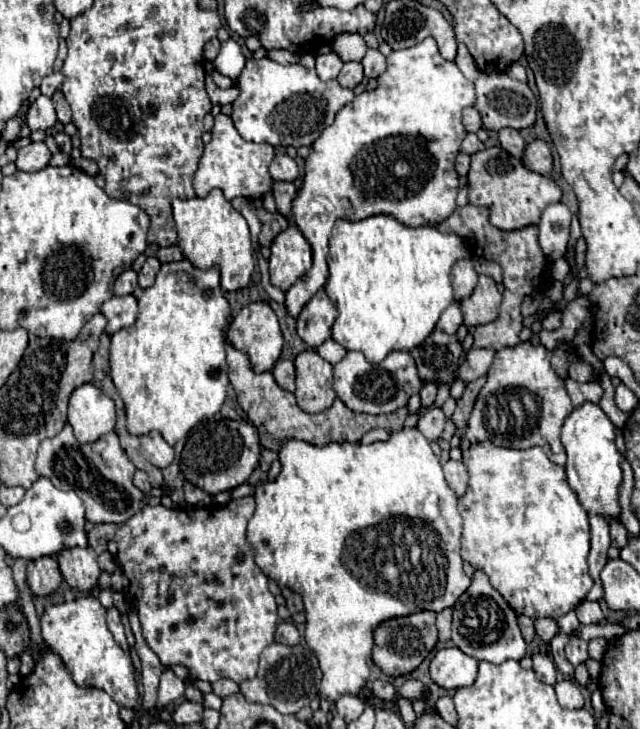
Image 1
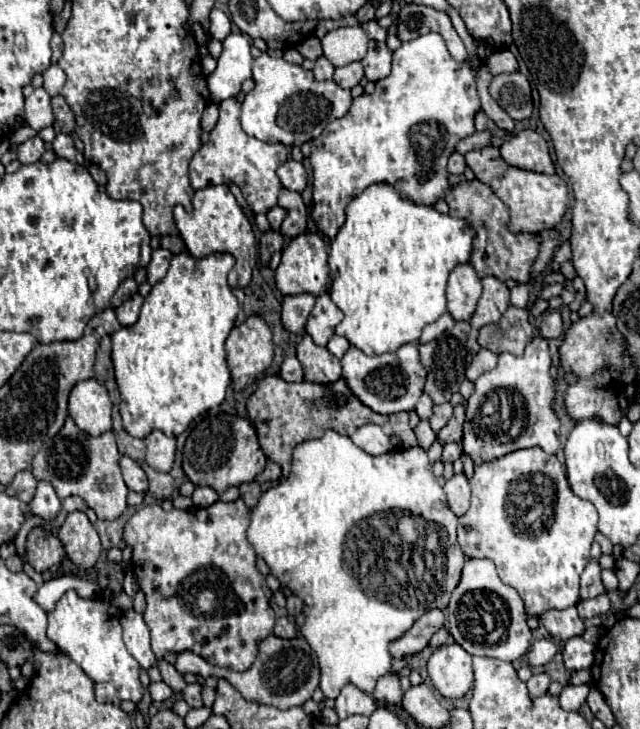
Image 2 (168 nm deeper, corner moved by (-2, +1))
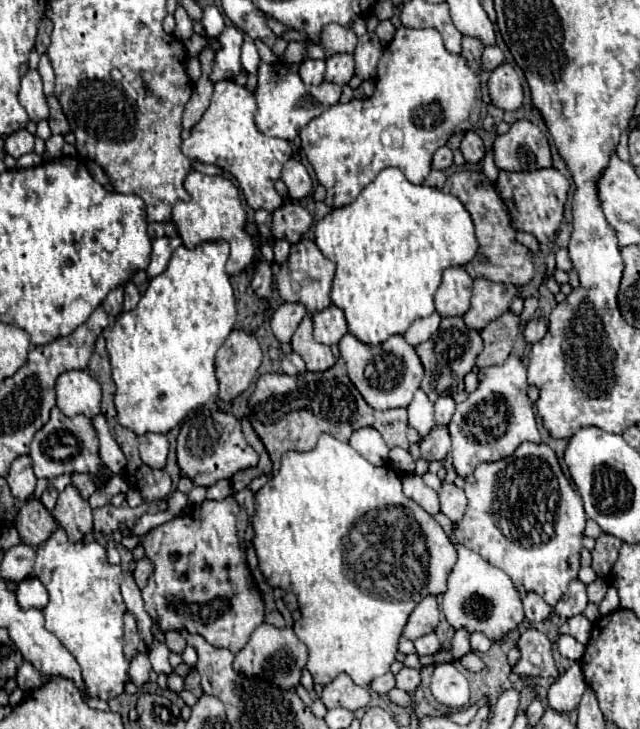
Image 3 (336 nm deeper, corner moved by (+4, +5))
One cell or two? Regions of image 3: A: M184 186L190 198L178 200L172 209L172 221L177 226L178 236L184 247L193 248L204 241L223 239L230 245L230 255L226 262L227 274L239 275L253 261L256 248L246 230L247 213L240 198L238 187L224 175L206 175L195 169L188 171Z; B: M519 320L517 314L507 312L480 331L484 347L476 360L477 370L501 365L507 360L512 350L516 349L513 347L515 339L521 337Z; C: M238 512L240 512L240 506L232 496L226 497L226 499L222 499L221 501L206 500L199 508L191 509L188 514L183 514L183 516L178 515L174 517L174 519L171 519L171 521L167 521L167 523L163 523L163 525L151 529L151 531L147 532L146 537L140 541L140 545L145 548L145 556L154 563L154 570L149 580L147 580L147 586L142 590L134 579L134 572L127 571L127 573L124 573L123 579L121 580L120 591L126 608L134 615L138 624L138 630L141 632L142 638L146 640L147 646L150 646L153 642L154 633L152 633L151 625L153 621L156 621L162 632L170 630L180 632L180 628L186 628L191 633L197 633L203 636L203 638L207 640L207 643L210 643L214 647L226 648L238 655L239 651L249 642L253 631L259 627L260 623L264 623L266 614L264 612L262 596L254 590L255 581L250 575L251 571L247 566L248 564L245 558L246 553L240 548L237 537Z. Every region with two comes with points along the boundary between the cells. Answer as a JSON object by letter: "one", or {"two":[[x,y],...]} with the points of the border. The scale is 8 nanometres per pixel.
{"A":"one","B":"one","C":{"two":[[142,590],[143,606],[153,620]]}}

